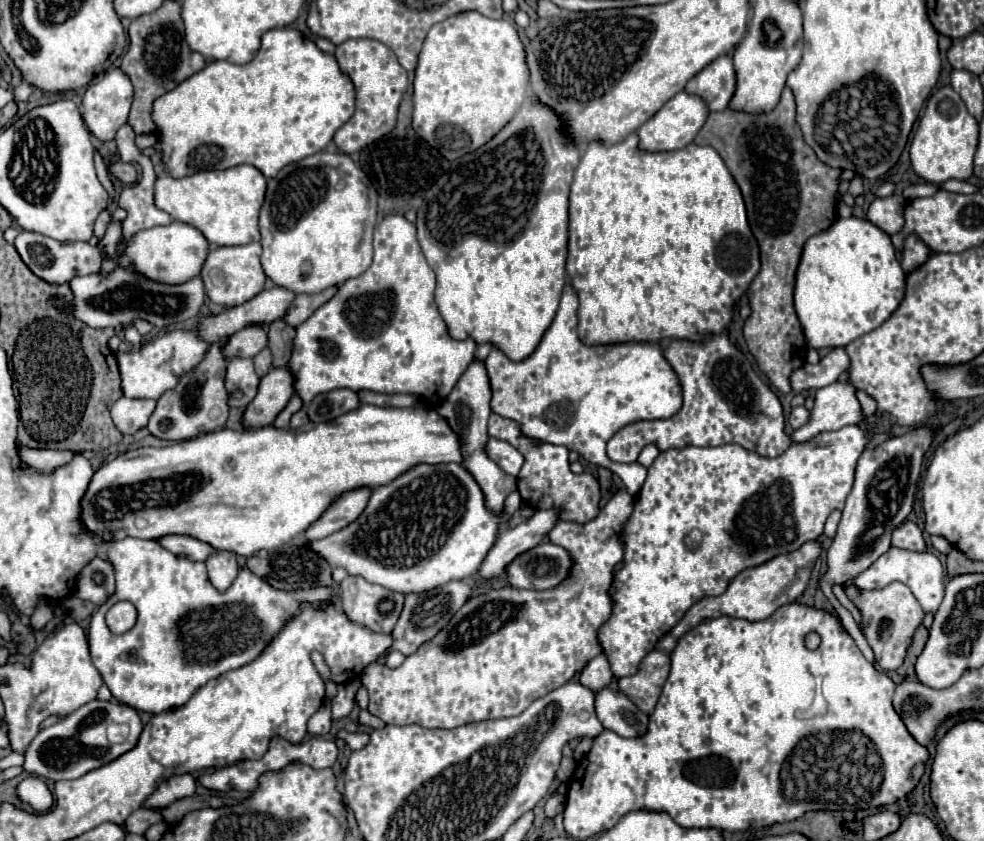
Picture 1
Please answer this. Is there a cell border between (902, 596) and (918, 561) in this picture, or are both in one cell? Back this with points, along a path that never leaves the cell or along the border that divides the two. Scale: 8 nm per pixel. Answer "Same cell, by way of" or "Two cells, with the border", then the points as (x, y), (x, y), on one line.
Two cells, with the border (853, 584), (863, 590), (881, 589), (887, 586), (887, 584), (896, 581), (906, 584), (926, 613)

